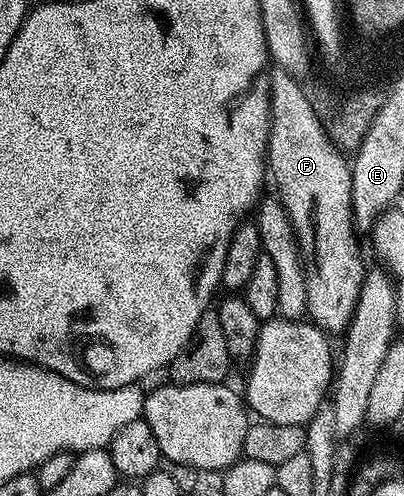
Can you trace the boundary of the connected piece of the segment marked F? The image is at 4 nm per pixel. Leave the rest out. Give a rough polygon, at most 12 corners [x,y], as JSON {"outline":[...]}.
{"outline":[[272,71],[269,168],[308,225],[305,312],[351,323],[365,277],[352,169],[303,86]]}

